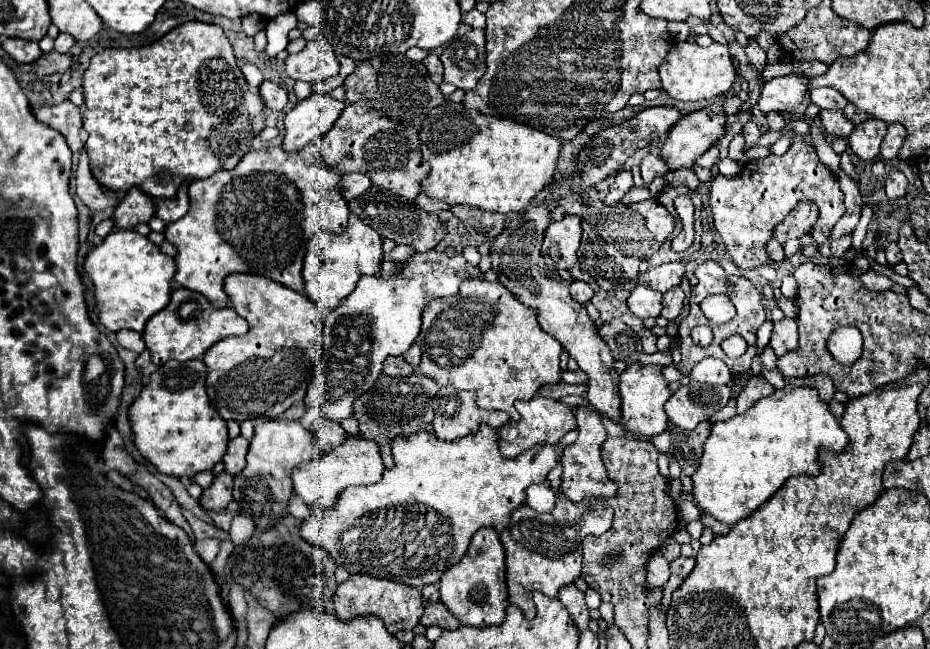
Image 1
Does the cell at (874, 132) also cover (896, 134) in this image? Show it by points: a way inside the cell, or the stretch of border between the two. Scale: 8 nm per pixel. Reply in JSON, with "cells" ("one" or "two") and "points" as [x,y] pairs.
{"cells":"two","points":[[880,158],[881,144],[887,133],[887,124]]}

